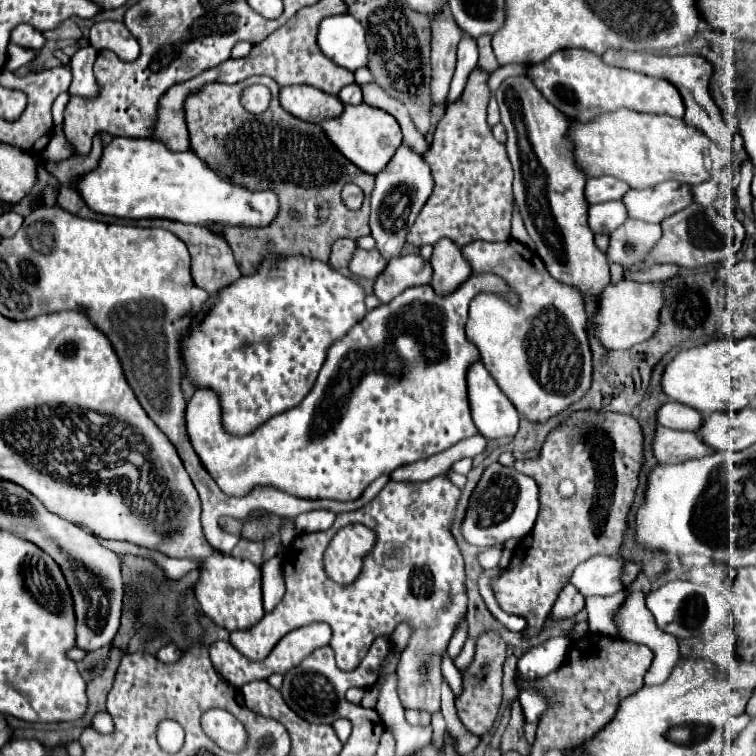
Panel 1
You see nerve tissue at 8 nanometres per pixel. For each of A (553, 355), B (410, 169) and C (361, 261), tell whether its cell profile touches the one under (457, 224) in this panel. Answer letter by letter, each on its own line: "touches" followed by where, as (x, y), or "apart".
A: touches (486, 241)
B: touches (427, 199)
C: apart

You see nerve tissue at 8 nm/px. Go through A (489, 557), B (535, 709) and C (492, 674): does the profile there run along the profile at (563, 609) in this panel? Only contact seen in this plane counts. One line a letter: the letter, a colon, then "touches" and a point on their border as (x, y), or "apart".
A: apart
B: apart
C: apart

